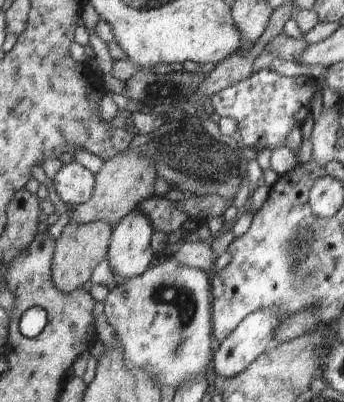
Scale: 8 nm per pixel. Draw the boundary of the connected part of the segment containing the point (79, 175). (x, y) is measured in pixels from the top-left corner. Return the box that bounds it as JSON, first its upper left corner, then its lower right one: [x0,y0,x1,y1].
[53,161,96,206]

